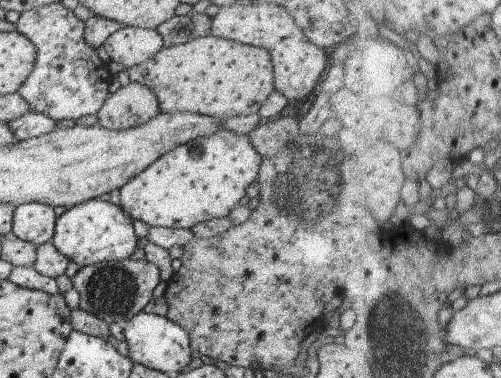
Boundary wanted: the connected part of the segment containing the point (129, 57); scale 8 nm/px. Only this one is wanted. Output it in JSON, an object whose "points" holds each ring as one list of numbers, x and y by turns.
{"points":[[122,27,102,45,111,61,125,69,151,61,164,47,164,41,155,29]]}

